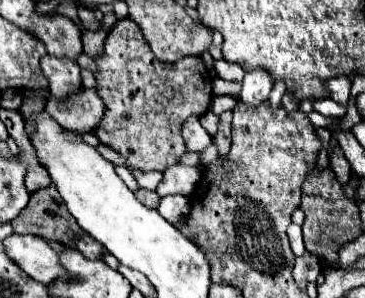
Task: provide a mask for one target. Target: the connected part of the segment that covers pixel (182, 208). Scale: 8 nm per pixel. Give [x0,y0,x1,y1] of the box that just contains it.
[157,195,191,229]

